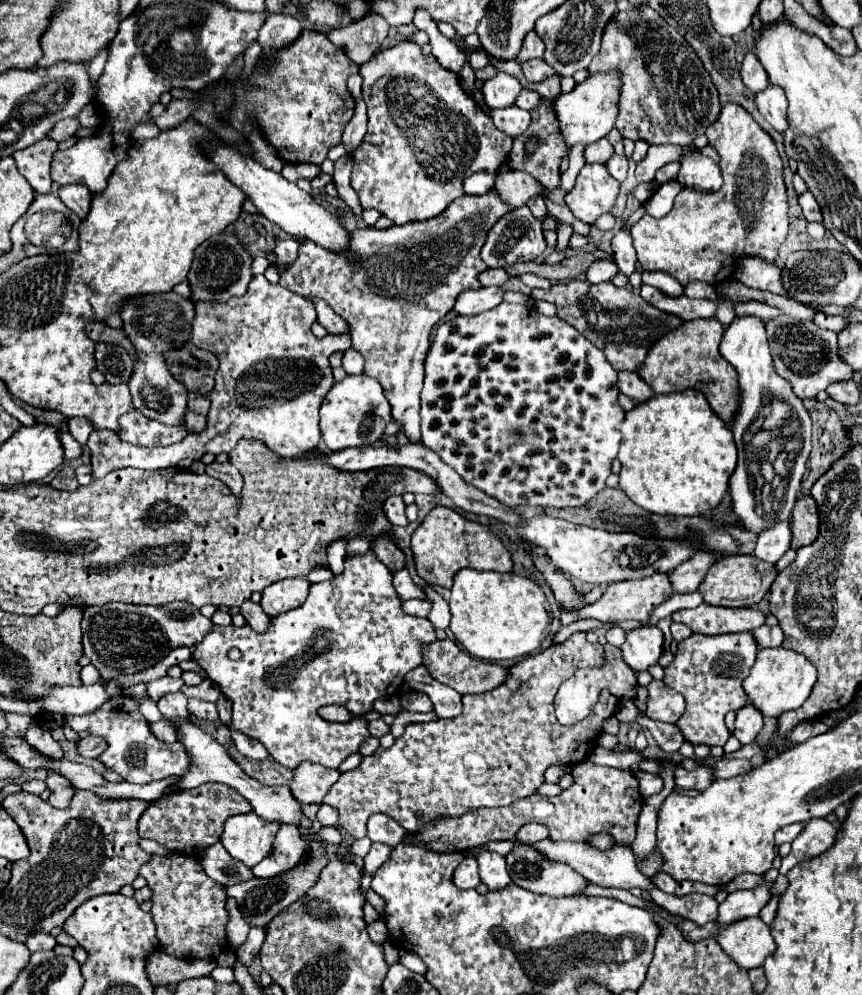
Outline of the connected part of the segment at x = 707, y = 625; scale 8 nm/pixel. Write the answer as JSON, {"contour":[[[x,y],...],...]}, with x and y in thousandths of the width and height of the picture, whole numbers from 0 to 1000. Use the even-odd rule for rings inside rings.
{"contour":[[[813,606],[806,612],[790,612],[778,618],[781,624],[792,626],[813,638],[836,638],[836,636],[860,636],[874,634],[887,626],[887,618],[878,610],[843,612]]]}

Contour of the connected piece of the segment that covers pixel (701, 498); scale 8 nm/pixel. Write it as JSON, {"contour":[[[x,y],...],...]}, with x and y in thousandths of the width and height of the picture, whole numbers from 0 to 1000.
{"contour":[[[797,391],[795,395],[758,397],[744,407],[739,405],[732,413],[727,413],[720,435],[723,441],[718,447],[718,463],[723,469],[718,475],[718,487],[734,506],[765,518],[818,518],[836,506],[846,479],[853,473],[855,451],[848,431],[825,413],[823,403],[813,393]]]}

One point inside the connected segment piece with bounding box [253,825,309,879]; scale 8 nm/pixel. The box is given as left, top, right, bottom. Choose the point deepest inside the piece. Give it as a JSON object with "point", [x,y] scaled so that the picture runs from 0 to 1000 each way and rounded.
{"point":[336,852]}

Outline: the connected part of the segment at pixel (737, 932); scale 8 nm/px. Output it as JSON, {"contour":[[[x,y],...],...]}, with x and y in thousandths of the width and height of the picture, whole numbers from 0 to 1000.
{"contour":[[[869,922],[829,940],[839,956],[862,974],[883,972],[885,966],[899,956],[894,934],[881,924]]]}

